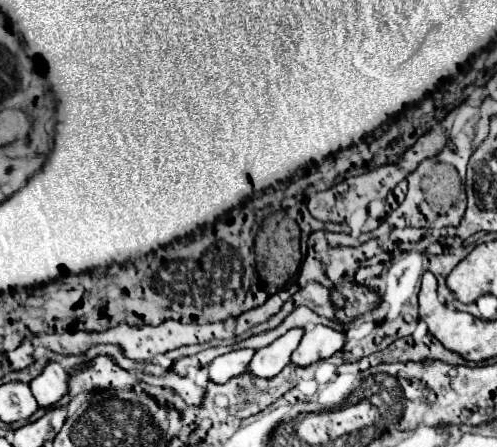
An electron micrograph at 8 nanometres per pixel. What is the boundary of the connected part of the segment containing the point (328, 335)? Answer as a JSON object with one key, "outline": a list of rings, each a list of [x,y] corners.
{"outline":[[[315,324],[311,330],[303,334],[301,344],[291,356],[295,366],[309,366],[321,358],[329,358],[339,352],[345,344],[345,334],[323,324]]]}

